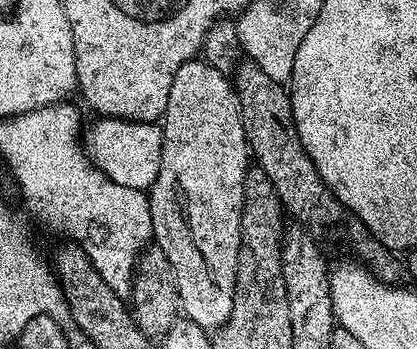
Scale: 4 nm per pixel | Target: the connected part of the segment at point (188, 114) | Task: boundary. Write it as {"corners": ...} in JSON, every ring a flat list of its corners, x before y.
{"corners":[[202,58,186,60,181,66,181,70,177,70,177,74,173,74,173,86,169,86,169,102,167,103,167,109,163,111,161,117,161,127,163,130,161,170,153,182,153,186,149,190,153,240,157,247,163,251,165,258,169,258,169,266,173,266,173,274,175,275,177,290,179,291,179,302,182,315,186,317,186,319,197,322,197,326,201,326,204,330,214,330,219,328,229,318,231,293,233,291,233,284,229,279,228,265,226,268,225,265,219,264,219,220,231,220,231,222,237,222,241,218,245,174,249,167,249,147,245,130,242,126,241,106,238,105,238,96,235,93,235,87,232,84,232,81,228,79,224,73,213,70,213,66,209,66,206,60]]}

